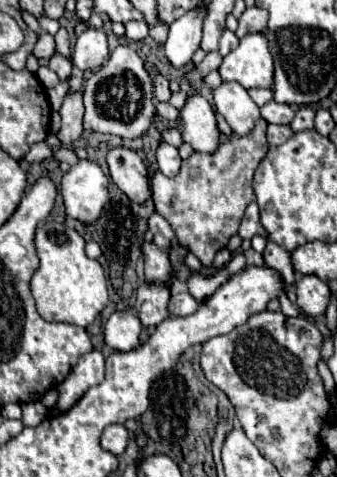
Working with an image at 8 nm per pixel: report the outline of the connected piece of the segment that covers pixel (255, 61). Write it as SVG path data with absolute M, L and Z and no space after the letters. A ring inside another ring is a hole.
M245 35L241 39L241 45L233 49L227 57L223 57L219 75L225 83L237 81L245 89L269 89L273 85L273 59L265 35Z

